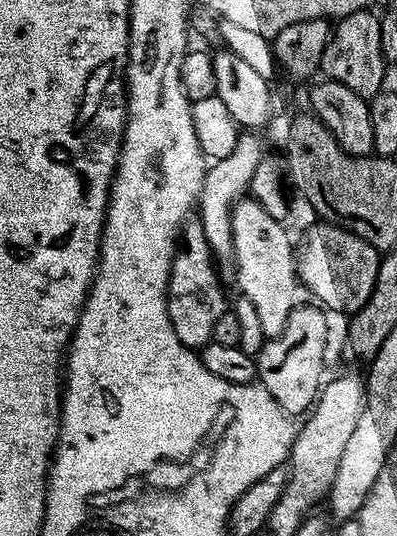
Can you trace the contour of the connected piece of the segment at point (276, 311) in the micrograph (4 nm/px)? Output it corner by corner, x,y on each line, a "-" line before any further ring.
243,196
230,209
232,224
232,248
234,249
234,276
238,282
237,293
252,300
256,316
260,316
260,328
263,335
279,334
288,320
290,311
296,304
294,289
299,289
298,271
296,269
296,250
290,246
283,223
268,216
259,202
253,197

